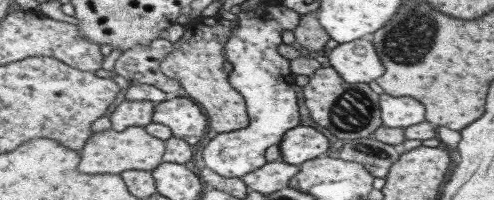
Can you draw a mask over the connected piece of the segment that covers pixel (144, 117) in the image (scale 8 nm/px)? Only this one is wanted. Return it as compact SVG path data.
M122 101L110 114L110 128L120 132L129 126L145 127L151 121L155 105L150 101Z

